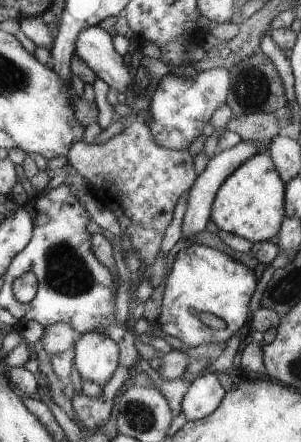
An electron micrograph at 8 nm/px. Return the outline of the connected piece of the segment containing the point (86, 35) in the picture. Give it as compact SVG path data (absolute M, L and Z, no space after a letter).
M96 24L83 28L77 34L73 55L108 88L124 93L128 84L132 83L132 77L128 74L130 67L125 65L122 57L112 53L112 36Z

